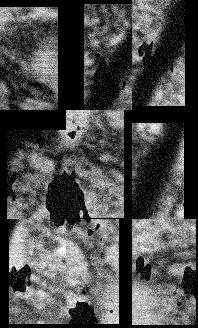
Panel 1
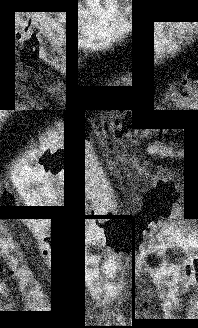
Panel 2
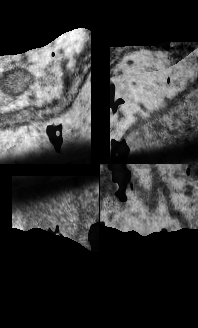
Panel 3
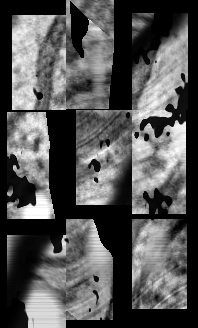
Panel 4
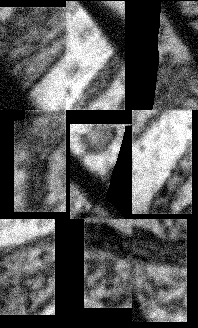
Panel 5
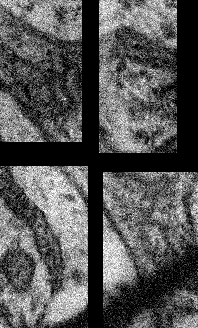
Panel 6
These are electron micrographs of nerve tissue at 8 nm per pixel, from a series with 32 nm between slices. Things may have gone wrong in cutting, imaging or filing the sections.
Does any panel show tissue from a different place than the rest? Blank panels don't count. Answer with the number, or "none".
1

